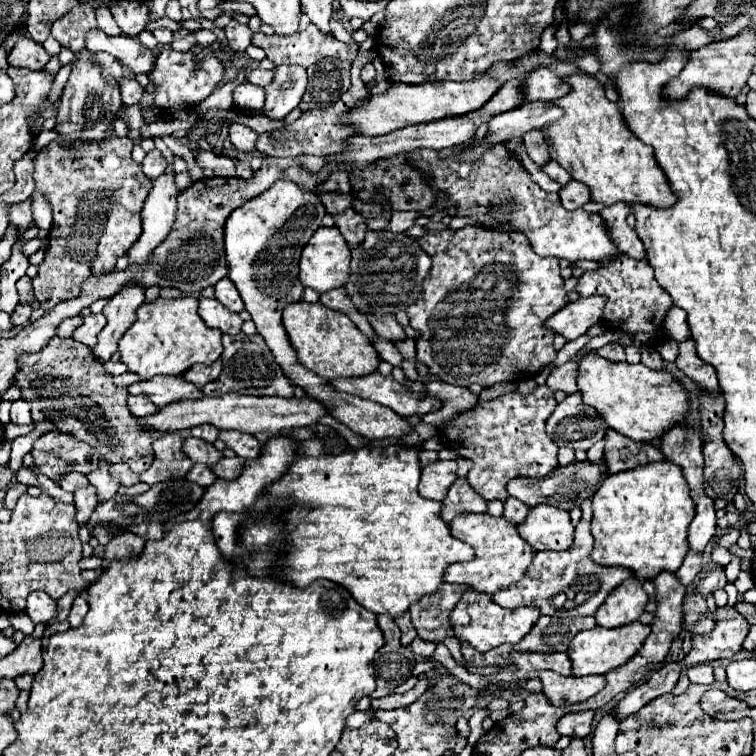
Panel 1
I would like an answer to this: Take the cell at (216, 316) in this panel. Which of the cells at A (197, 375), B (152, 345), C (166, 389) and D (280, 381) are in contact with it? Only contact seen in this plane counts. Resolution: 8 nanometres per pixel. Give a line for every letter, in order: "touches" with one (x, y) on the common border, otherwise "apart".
A: apart
B: touches (203, 319)
C: apart
D: touches (231, 334)

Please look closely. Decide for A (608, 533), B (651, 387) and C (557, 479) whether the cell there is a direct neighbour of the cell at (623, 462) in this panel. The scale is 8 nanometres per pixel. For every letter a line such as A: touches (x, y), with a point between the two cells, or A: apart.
A: touches (636, 466)
B: touches (628, 436)
C: touches (607, 467)

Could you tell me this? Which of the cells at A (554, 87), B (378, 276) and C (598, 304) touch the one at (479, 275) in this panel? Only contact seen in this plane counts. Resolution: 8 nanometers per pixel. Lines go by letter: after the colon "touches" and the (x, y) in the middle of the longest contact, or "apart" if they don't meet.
A: apart
B: touches (427, 273)
C: touches (551, 316)

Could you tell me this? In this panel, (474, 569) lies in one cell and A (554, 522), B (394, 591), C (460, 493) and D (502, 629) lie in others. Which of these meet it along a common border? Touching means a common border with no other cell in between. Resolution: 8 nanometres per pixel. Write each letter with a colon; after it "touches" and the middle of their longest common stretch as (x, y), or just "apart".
A: touches (524, 539)
B: touches (459, 561)
C: touches (466, 513)
D: touches (480, 592)

